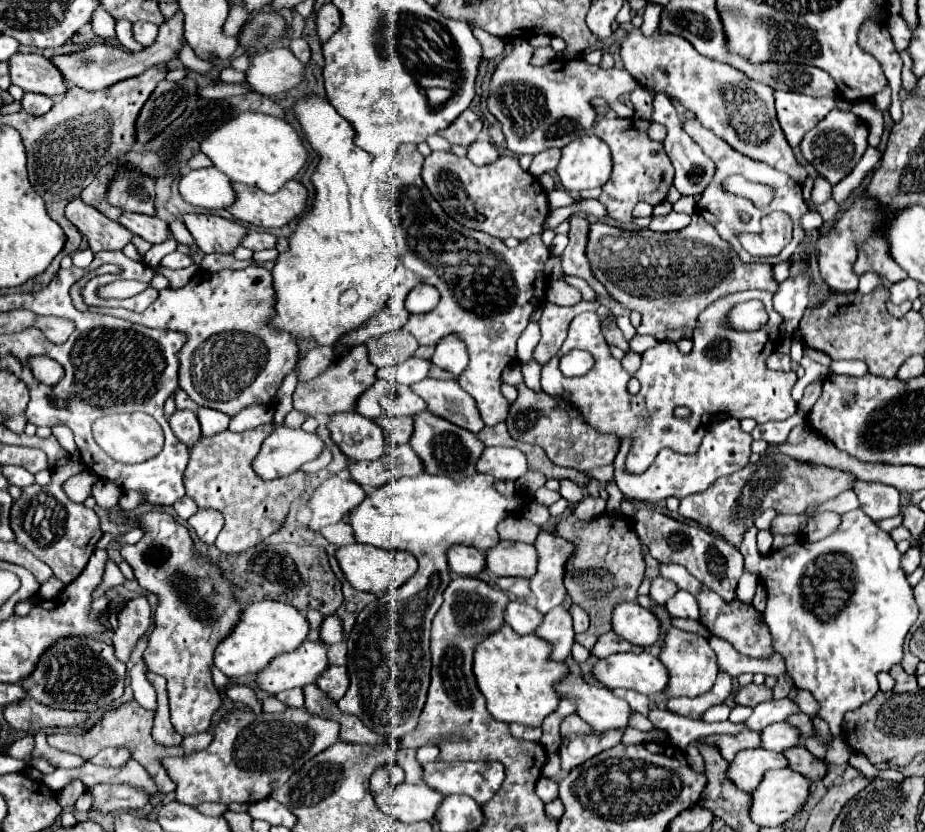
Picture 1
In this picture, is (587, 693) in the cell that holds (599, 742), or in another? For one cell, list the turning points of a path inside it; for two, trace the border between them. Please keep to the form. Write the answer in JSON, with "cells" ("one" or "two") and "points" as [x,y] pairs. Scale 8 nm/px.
{"cells":"two","points":[[592,731],[603,733],[614,729],[627,729]]}

